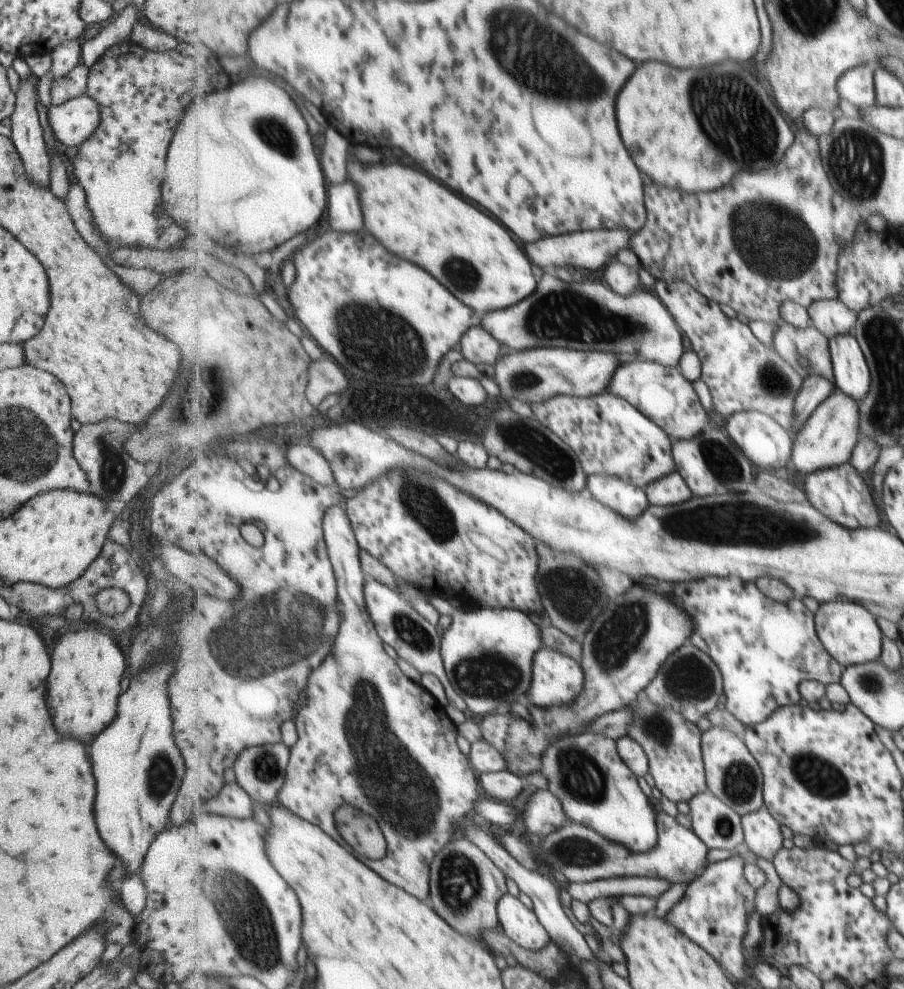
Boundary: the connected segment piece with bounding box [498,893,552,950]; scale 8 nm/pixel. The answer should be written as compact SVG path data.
M507 893L498 904L498 917L505 934L529 950L546 947L551 935L521 897Z

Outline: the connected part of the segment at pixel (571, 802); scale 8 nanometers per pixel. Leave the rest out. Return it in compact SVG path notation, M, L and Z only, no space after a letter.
M591 732L567 735L549 746L542 757L541 774L547 778L549 790L561 799L570 822L586 824L610 841L627 845L634 853L656 848L659 844L658 813L653 810L647 794L643 794L637 775L621 758L616 740Z

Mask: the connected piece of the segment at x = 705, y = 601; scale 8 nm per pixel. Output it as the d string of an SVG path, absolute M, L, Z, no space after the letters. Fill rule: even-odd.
M707 578L675 584L673 598L677 598L677 602L689 610L689 616L697 626L691 642L706 652L722 672L725 708L747 727L765 722L781 707L798 705L802 698L800 684L804 680L817 681L825 686L841 683L845 668L821 642L816 613L797 596L788 603L779 602L767 598L755 582L743 584L741 578Z

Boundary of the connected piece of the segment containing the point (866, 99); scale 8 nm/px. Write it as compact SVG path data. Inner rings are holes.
M859 65L848 70L839 80L840 98L855 107L868 107L876 102L874 67Z

